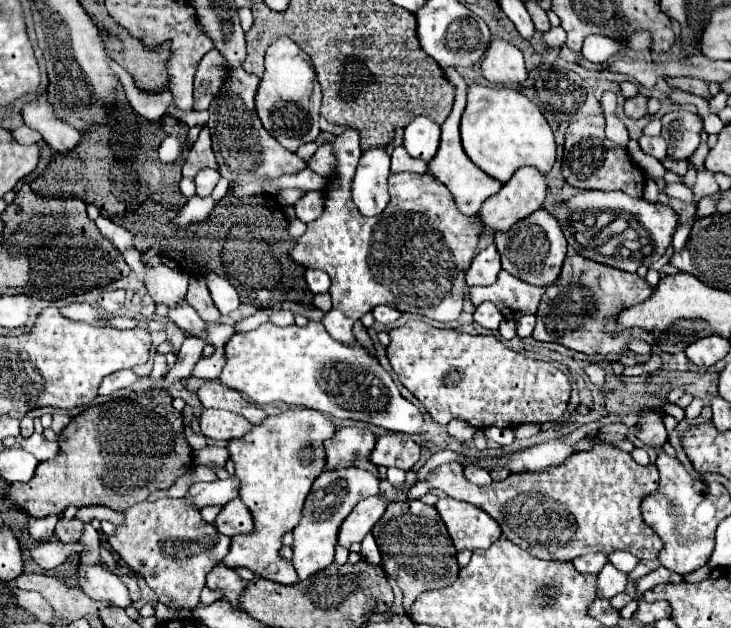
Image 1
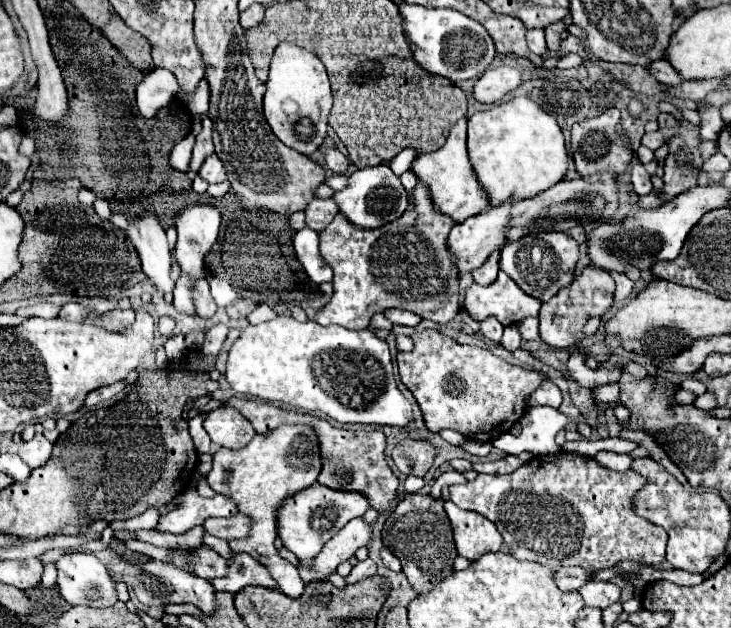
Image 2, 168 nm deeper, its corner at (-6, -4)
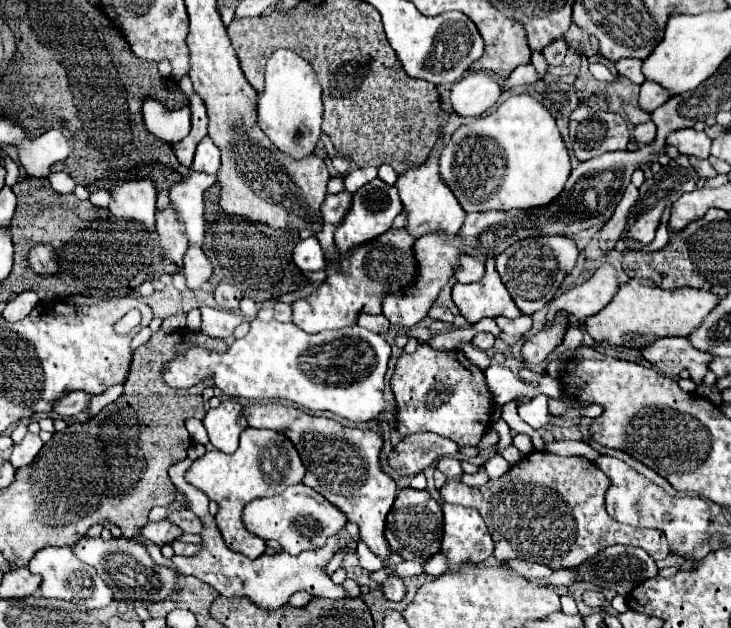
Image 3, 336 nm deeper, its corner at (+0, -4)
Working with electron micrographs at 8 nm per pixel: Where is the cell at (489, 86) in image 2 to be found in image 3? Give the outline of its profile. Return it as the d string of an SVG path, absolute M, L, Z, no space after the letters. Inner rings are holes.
M488 72L466 74L450 90L450 104L458 116L474 118L484 114L500 98L500 84Z

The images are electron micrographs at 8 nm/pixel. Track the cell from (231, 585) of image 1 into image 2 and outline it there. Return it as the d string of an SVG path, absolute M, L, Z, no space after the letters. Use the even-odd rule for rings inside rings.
M200 546L192 562L194 562L194 574L204 580L224 578L228 570L228 562L208 546Z

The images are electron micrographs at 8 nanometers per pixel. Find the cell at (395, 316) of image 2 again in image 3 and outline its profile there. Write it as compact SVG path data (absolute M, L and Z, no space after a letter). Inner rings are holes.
M426 234L416 240L416 264L420 264L420 274L416 276L416 286L408 290L408 294L386 294L382 302L382 312L390 320L390 324L396 326L416 326L430 310L434 304L440 288L448 282L448 278L454 276L454 268L458 266L458 256L460 256L460 244L462 238L446 238L444 234Z

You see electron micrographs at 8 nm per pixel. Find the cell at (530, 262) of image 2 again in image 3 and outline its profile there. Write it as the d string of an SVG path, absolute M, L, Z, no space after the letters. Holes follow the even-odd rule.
M538 236L538 238L524 238L510 248L506 248L500 256L496 256L496 270L510 292L512 300L516 302L522 314L532 316L536 310L542 310L560 288L566 274L574 268L578 258L578 248L574 240L568 236Z

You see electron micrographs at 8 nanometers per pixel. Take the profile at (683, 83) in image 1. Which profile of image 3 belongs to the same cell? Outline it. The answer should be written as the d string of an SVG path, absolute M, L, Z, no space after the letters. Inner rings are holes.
M624 58L624 60L618 60L616 62L616 70L620 76L628 78L630 82L634 84L642 84L644 82L644 76L642 76L642 60L638 58Z

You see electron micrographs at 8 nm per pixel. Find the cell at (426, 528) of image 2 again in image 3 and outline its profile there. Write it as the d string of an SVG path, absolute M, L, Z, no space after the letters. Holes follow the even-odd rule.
M402 488L394 500L392 512L386 518L386 540L392 546L392 552L398 552L404 560L412 560L422 564L432 554L440 552L442 538L442 508L428 494L418 492L414 488ZM396 514L400 514L396 518Z

